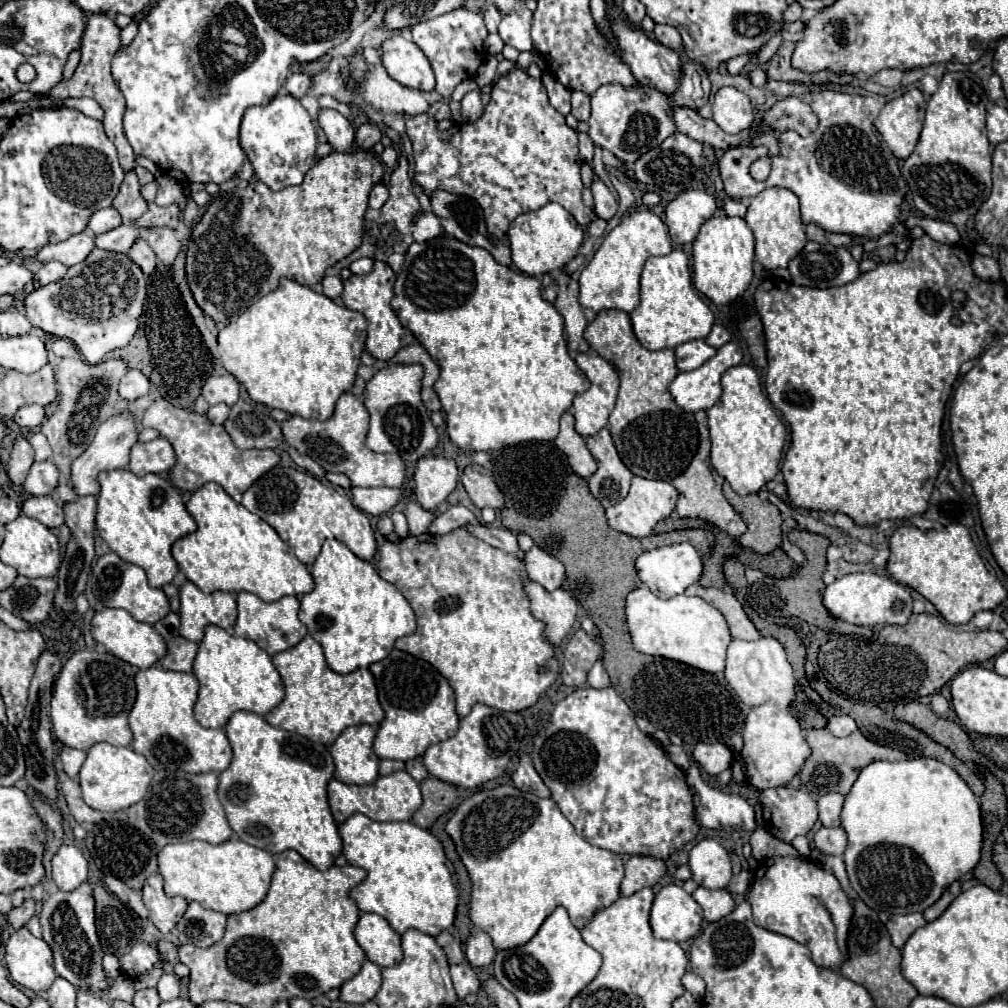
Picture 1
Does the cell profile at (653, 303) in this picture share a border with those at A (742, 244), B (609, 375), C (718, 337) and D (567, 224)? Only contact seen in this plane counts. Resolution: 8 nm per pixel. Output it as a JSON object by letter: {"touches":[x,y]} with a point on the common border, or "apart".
{"A":{"touches":[692,279]},"B":"apart","C":{"touches":[707,342]},"D":"apart"}

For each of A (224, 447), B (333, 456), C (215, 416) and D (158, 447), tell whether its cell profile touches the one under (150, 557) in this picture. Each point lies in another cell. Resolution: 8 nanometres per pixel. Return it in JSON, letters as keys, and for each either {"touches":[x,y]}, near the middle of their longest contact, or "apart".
{"A":{"touches":[173,483]},"B":"apart","C":"apart","D":{"touches":[145,474]}}

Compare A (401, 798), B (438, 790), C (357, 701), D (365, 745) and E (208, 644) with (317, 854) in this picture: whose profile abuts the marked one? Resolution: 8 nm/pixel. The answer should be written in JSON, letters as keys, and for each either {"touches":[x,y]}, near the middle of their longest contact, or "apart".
{"A":{"touches":[329,803]},"B":"apart","C":{"touches":[294,732]},"D":{"touches":[333,761]},"E":{"touches":[243,710]}}

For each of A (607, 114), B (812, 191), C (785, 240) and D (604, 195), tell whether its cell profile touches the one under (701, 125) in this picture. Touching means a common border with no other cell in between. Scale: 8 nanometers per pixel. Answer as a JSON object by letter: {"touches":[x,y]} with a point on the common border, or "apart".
{"A":{"touches":[678,106]},"B":{"touches":[734,146]},"C":"apart","D":"apart"}

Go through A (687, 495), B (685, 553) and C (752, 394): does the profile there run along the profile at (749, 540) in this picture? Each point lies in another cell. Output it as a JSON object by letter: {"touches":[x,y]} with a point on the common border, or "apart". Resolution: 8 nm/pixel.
{"A":{"touches":[735,510]},"B":"apart","C":{"touches":[735,491]}}

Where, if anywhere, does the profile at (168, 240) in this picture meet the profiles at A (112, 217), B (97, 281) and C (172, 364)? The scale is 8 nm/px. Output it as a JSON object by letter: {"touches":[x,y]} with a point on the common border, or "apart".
{"A":"apart","B":"apart","C":{"touches":[167,267]}}

